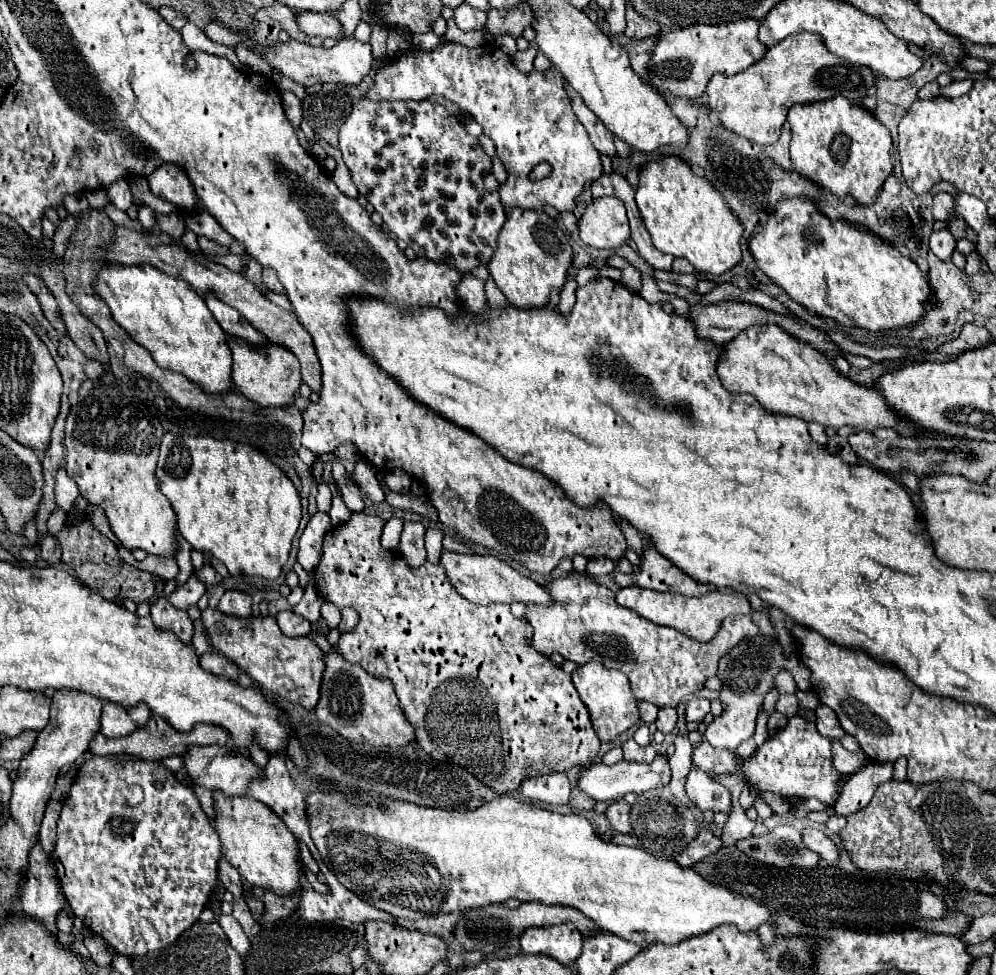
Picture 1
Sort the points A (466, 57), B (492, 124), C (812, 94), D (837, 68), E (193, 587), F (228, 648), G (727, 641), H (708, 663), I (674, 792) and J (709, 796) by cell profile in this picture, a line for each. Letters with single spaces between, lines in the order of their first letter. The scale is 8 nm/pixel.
A B
C D
E
F
G H
I
J

